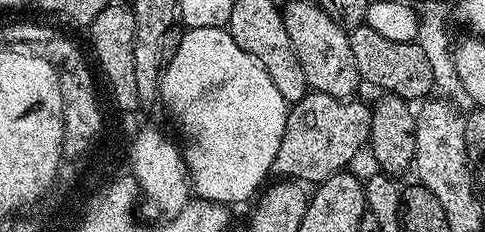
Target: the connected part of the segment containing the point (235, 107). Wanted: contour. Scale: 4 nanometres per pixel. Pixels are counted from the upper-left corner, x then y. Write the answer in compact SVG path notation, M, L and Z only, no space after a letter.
M219 26L186 29L183 44L179 44L179 52L175 52L172 60L164 63L159 98L162 103L165 101L181 133L179 142L183 147L185 166L189 170L192 193L197 198L222 204L256 199L266 185L265 177L270 177L289 115L289 106L283 100L279 88L275 88L271 76L267 76L263 64L259 64L255 56L243 52L243 48L235 44L228 29Z

